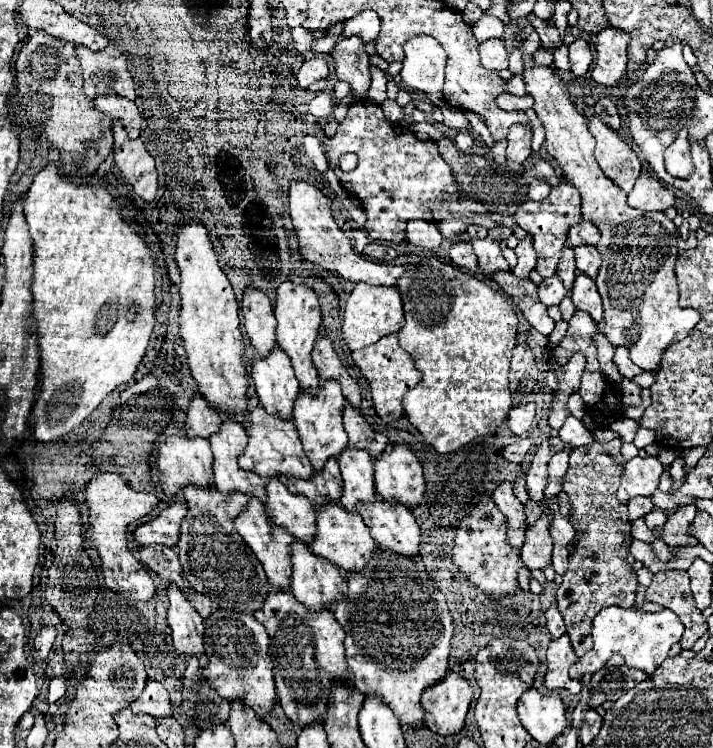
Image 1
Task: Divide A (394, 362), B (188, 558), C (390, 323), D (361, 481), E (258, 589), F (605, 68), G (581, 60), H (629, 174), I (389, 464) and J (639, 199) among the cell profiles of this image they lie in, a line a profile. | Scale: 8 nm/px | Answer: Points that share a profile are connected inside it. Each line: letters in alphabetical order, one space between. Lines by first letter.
A
B E
C
D
F
G
H
I
J

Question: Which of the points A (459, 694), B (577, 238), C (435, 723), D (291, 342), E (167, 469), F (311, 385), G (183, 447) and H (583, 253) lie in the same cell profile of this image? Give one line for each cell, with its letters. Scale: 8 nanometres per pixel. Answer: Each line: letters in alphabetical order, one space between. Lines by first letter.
A C
B
D F
E G
H

